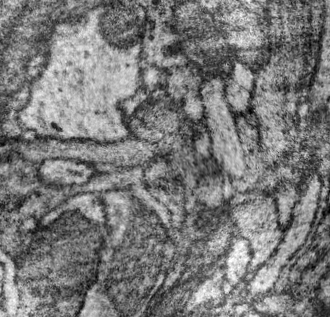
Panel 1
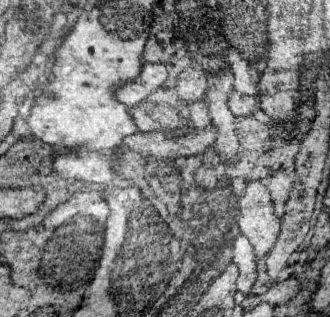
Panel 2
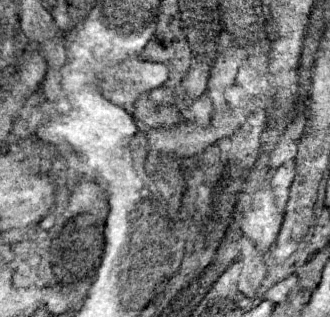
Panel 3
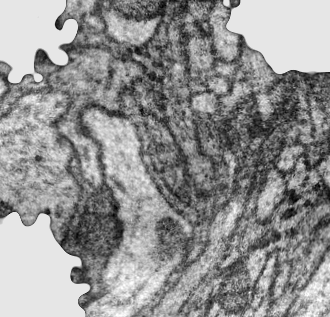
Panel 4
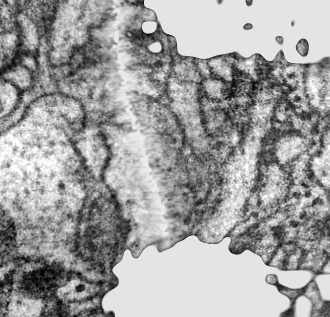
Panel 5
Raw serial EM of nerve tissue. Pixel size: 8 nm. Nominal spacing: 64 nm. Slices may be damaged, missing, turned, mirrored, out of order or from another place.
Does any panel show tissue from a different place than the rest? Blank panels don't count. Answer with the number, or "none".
none

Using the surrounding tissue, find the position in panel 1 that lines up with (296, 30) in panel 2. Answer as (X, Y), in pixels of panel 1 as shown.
(298, 28)

